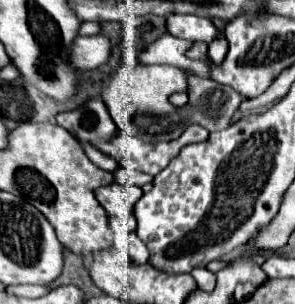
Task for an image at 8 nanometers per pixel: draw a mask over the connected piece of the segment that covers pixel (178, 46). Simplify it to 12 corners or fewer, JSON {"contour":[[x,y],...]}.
{"contour":[[163,34],[139,48],[139,64],[169,64],[209,76],[205,62],[185,56],[189,40]]}

